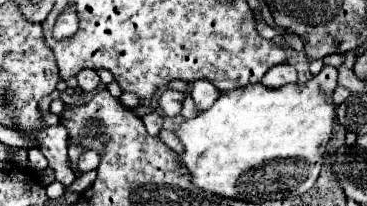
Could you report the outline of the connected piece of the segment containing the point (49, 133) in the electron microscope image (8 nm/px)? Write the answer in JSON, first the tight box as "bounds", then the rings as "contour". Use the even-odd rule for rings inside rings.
{"bounds":[30,124,76,186],"contour":[[[62,124],[48,126],[46,132],[38,132],[38,136],[30,136],[30,138],[36,138],[40,142],[38,148],[48,158],[48,164],[54,170],[56,180],[62,182],[64,186],[70,186],[76,180],[76,176],[74,176],[72,168],[68,166],[68,144],[66,144],[68,132],[66,132],[66,128]]]}

